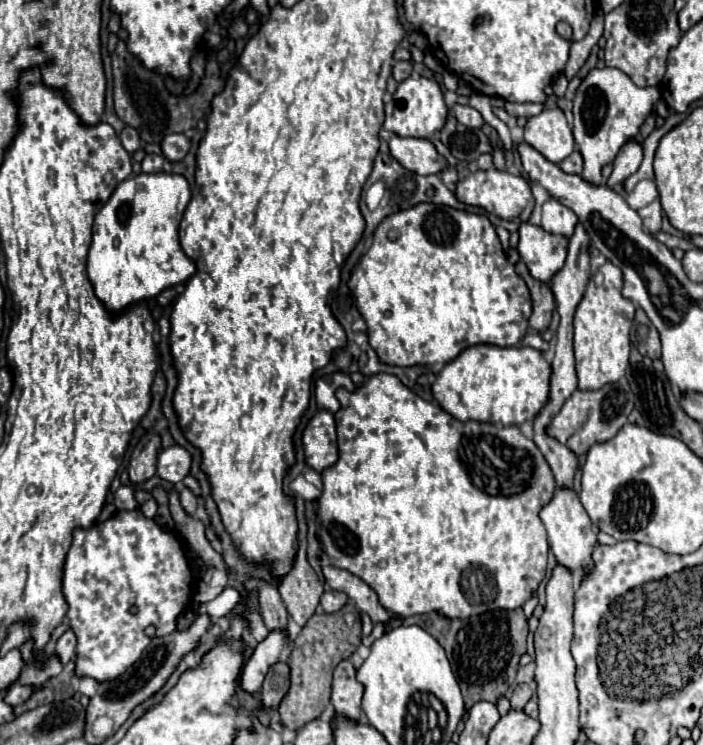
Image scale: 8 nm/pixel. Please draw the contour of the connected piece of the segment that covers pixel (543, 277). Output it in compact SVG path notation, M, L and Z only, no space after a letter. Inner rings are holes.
M521 223L519 227L519 255L529 273L543 283L551 283L555 273L565 265L569 239L547 233L543 227Z

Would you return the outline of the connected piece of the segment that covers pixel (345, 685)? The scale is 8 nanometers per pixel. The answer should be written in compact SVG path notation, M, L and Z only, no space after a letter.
M341 661L333 671L333 693L331 703L337 717L345 717L353 723L361 723L361 697L363 685L355 679L355 667L351 661Z

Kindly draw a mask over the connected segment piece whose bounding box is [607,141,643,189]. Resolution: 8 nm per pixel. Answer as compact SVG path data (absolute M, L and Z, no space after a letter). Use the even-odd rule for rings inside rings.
M629 141L613 161L613 173L607 179L607 187L611 189L621 187L627 181L627 177L631 177L639 169L641 159L643 159L641 145L637 141Z

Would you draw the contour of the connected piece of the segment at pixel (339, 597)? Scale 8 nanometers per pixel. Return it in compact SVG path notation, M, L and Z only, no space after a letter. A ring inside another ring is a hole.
M329 589L329 591L325 591L323 597L321 597L321 607L323 607L327 613L335 613L335 611L339 611L345 603L347 603L347 595L341 593L341 591L333 591L333 589Z

